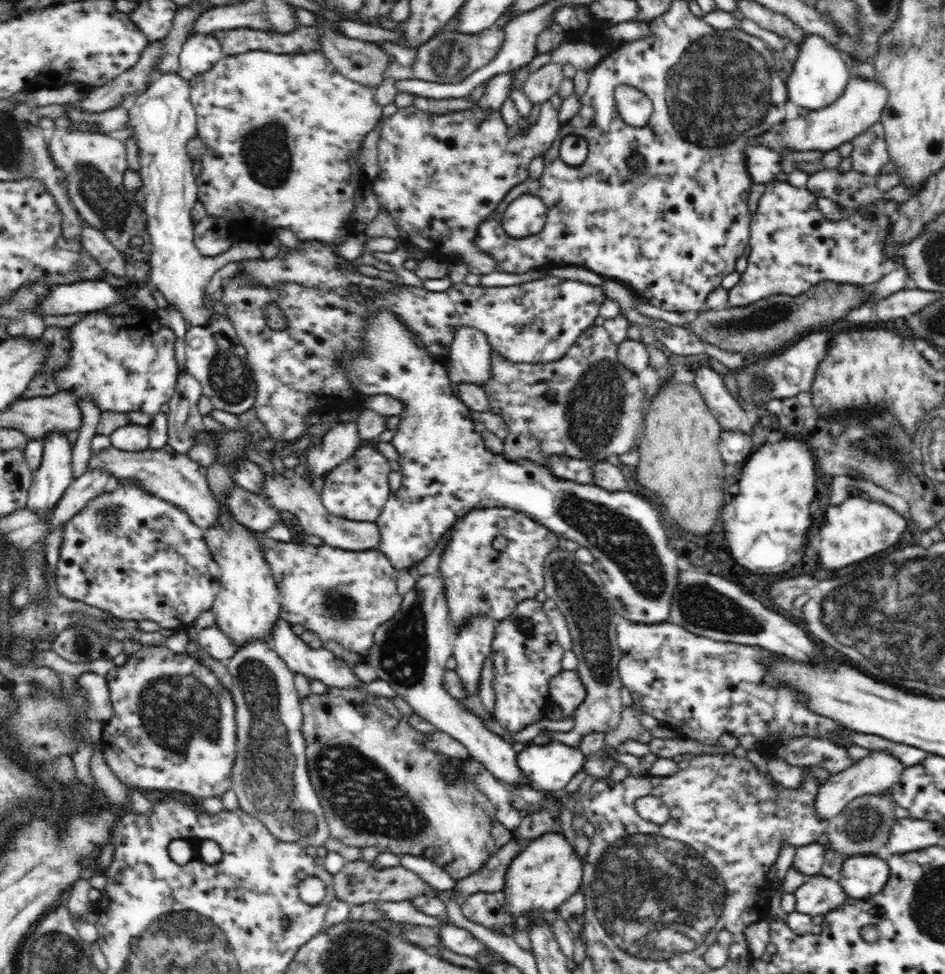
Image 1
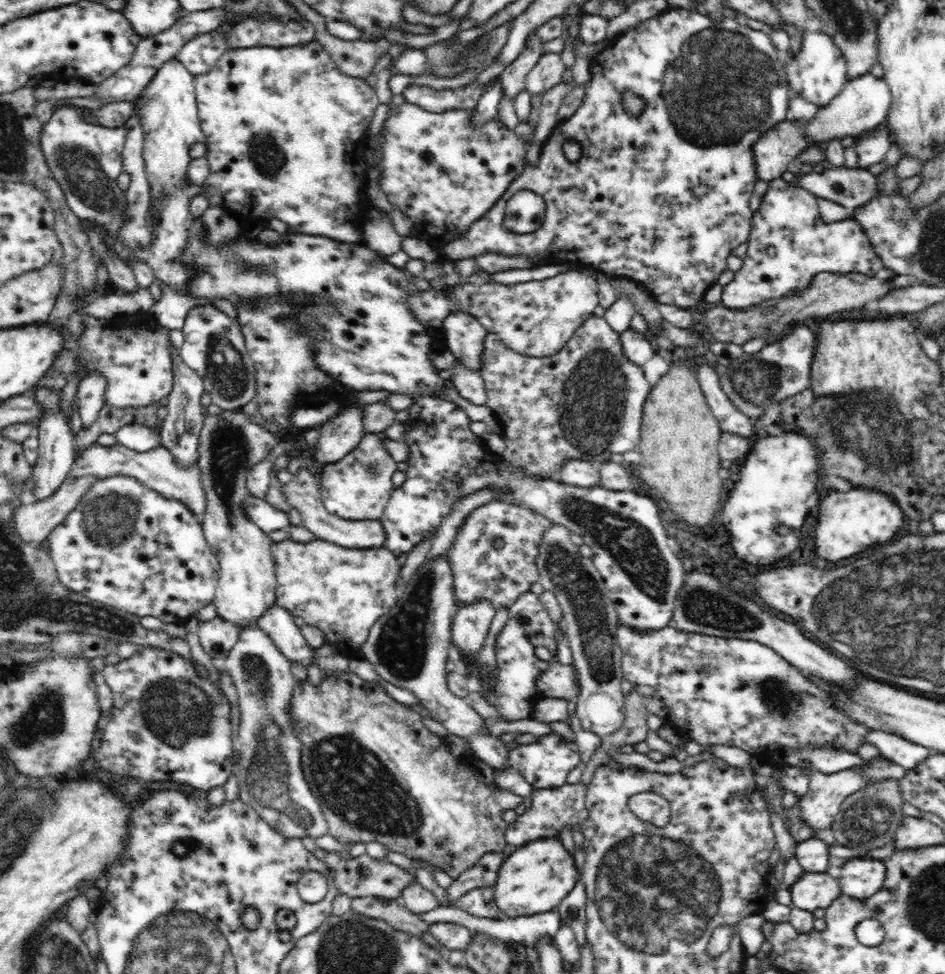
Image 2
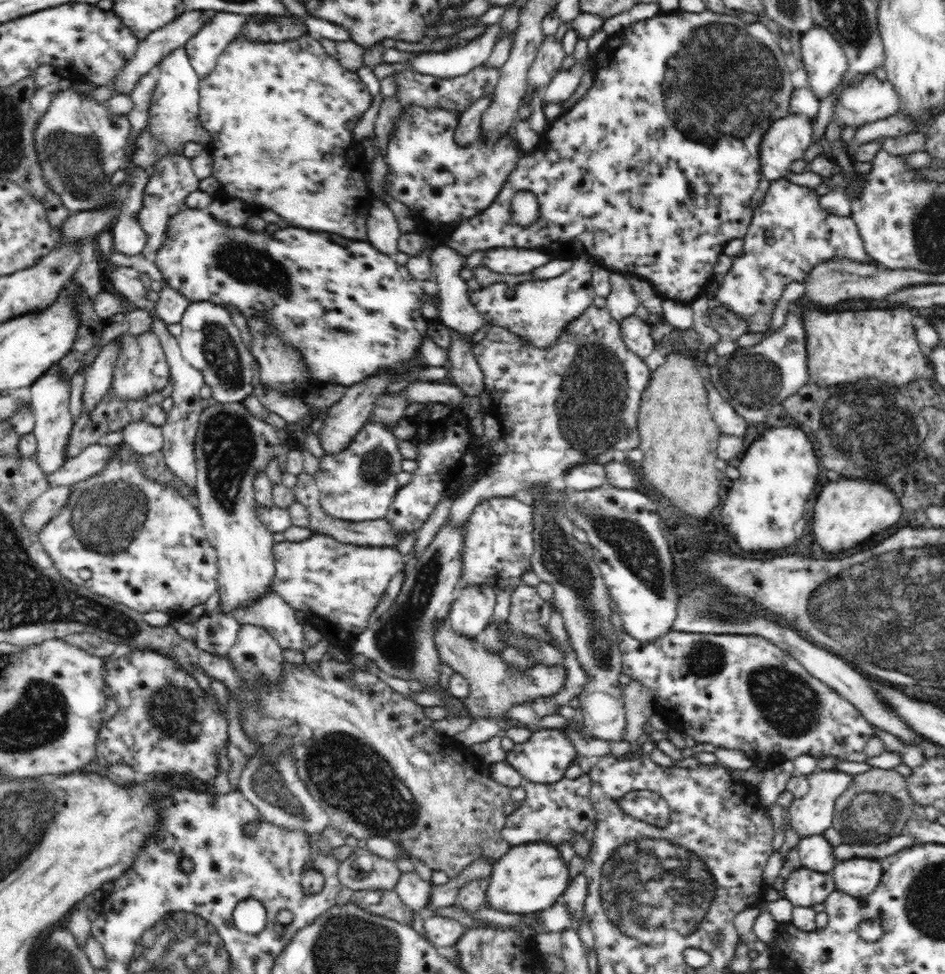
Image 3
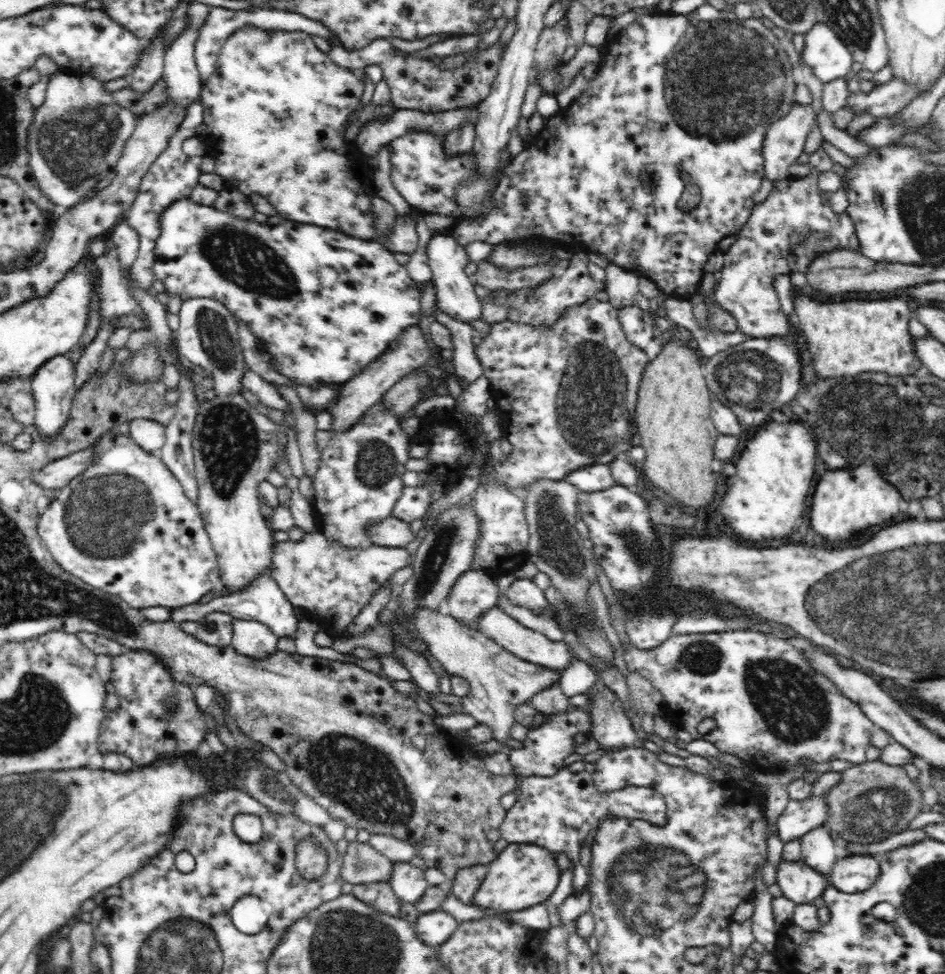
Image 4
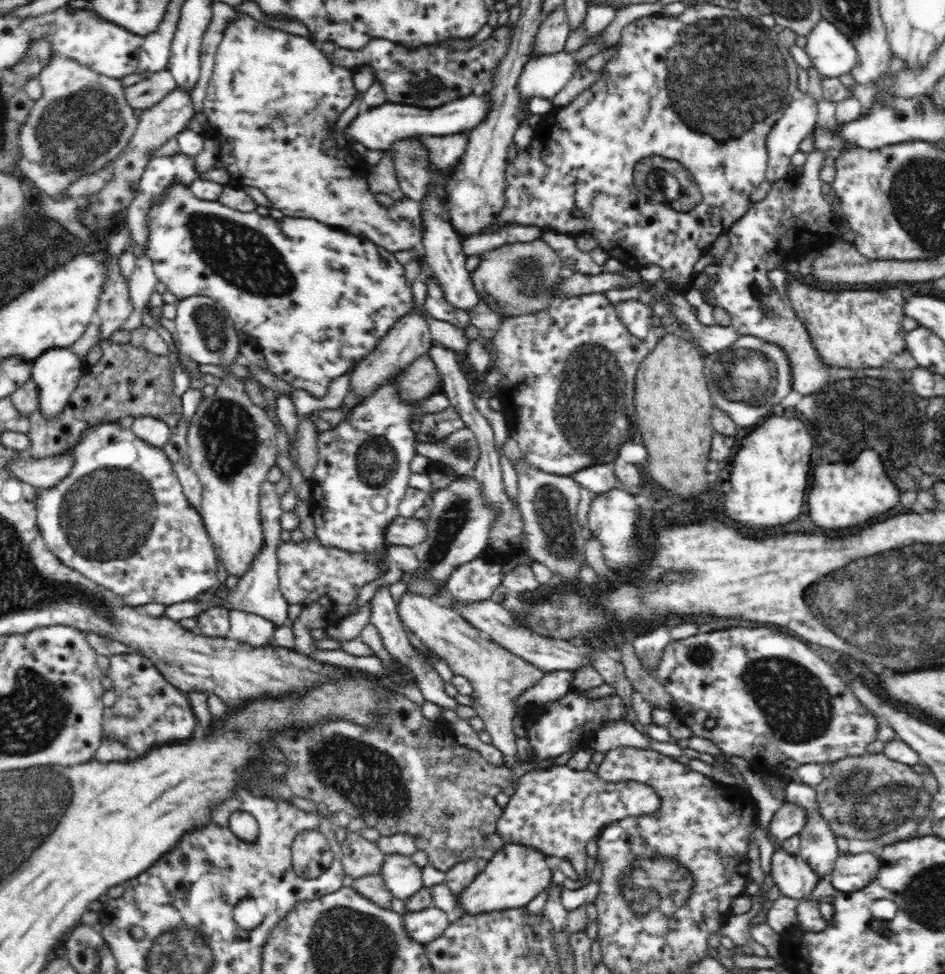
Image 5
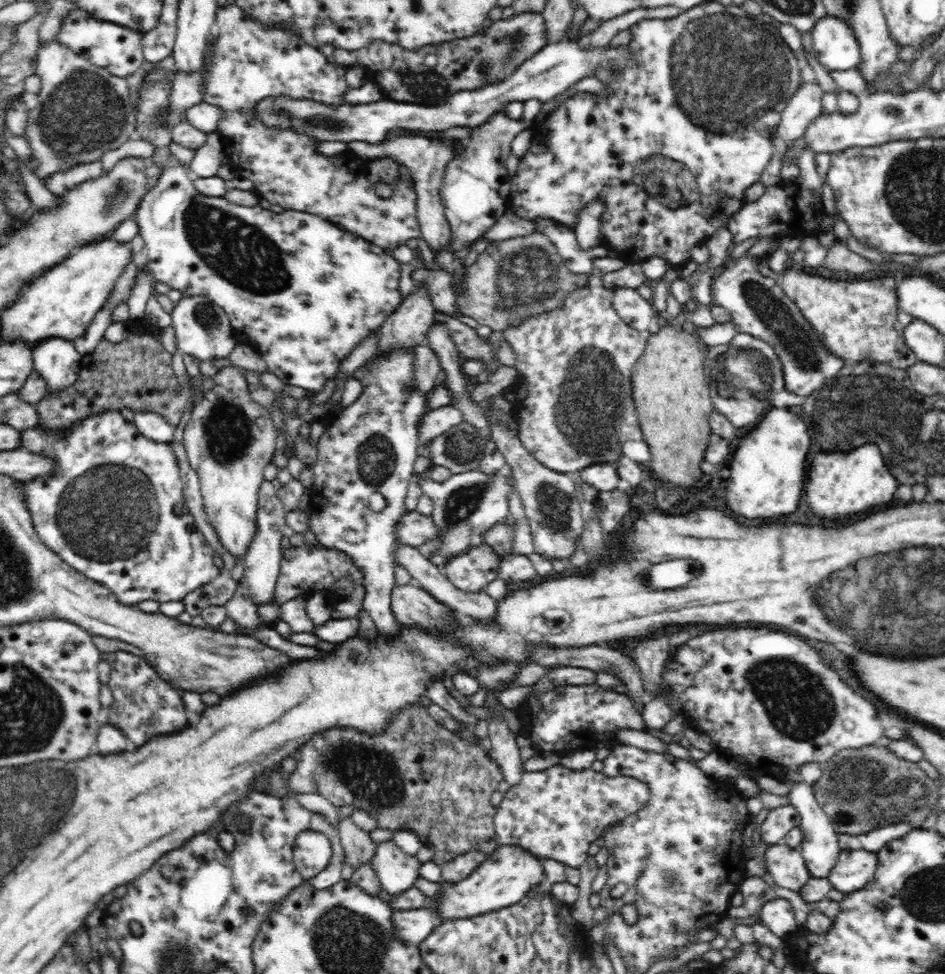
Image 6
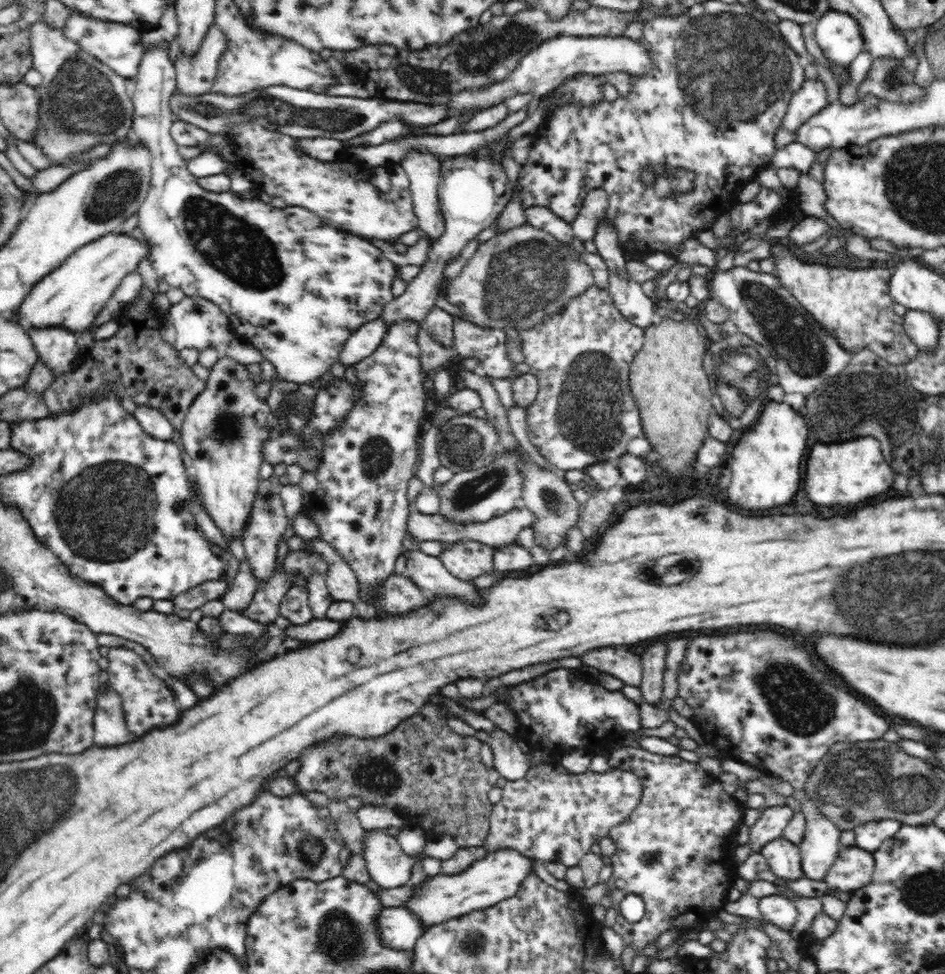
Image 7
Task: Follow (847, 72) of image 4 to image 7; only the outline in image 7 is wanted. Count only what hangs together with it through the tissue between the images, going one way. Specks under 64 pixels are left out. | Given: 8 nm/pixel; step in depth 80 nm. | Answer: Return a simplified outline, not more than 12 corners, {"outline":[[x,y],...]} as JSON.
{"outline":[[835,10],[817,20],[827,60],[846,69],[865,50],[857,20]]}

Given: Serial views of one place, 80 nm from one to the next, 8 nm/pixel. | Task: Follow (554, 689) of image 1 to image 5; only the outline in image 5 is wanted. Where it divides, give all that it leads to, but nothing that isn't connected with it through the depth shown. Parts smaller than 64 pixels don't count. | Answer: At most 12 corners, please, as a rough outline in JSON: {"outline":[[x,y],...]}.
{"outline":[[405,592],[396,612],[454,675],[504,767],[514,700],[545,672],[458,610]]}

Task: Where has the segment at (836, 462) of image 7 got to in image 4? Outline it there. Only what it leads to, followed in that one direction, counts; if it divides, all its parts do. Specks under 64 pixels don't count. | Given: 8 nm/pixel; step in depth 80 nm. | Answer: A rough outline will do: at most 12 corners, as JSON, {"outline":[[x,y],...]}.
{"outline":[[864,460],[824,469],[812,528],[846,542],[904,509],[900,493]]}

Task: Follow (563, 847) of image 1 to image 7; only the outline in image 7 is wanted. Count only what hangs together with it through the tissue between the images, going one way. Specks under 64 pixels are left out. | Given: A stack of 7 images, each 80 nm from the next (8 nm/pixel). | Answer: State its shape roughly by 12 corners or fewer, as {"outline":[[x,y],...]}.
{"outline":[[489,851],[460,874],[427,876],[404,908],[428,927],[512,898],[532,870]]}

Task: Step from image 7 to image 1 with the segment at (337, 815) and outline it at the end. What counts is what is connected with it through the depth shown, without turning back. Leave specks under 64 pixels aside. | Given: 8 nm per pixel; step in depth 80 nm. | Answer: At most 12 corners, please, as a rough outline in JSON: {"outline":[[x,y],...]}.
{"outline":[[346,861],[333,875],[349,906],[436,891],[415,872]]}

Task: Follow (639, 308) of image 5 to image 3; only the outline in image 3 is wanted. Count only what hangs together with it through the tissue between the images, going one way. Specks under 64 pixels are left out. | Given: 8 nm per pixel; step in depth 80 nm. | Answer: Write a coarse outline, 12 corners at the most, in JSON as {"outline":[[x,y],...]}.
{"outline":[[635,314],[620,323],[623,341],[642,360],[658,346],[653,320]]}

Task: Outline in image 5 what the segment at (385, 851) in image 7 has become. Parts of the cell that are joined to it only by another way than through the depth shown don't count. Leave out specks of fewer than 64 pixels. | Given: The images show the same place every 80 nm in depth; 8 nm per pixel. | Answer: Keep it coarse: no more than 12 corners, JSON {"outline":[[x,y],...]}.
{"outline":[[384,856],[380,877],[402,900],[424,887],[412,857]]}

